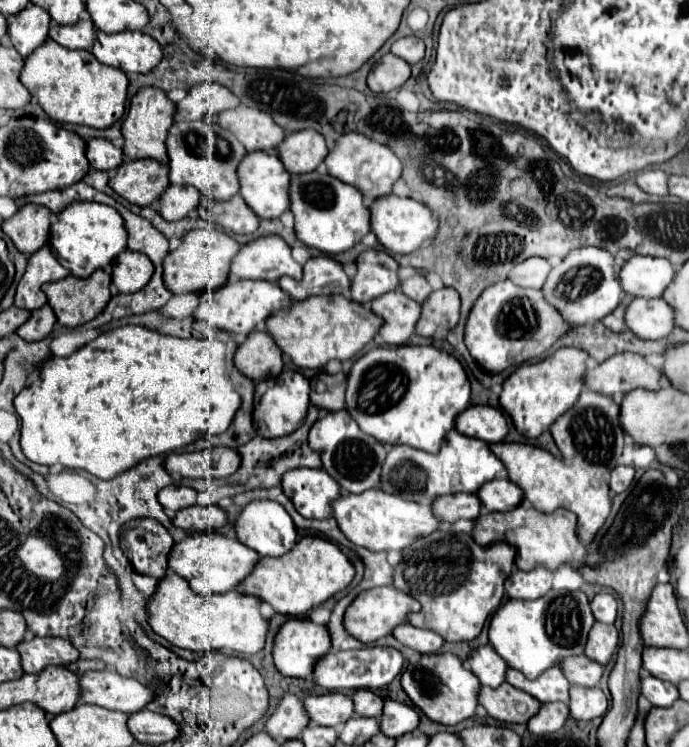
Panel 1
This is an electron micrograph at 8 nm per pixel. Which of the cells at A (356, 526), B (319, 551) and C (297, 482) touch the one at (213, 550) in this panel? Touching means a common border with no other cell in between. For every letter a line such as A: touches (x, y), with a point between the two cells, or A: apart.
A: apart
B: touches (250, 574)
C: apart

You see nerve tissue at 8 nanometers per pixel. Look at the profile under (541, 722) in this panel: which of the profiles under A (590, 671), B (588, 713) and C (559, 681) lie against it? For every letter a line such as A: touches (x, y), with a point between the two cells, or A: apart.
A: apart
B: touches (569, 711)
C: touches (555, 701)

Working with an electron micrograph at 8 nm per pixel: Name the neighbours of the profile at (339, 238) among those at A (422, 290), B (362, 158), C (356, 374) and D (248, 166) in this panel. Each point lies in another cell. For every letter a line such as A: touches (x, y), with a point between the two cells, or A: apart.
A: apart
B: touches (346, 183)
C: apart
D: touches (289, 195)

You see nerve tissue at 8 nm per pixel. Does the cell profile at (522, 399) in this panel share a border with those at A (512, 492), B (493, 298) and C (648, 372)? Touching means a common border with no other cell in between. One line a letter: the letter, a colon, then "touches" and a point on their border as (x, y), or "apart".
A: apart
B: touches (533, 360)
C: touches (583, 377)

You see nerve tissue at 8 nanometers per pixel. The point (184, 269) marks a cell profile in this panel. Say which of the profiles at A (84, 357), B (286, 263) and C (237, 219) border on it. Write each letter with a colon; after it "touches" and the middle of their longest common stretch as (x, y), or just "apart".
A: apart
B: touches (234, 258)
C: touches (223, 230)

